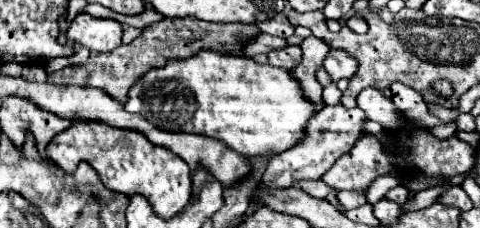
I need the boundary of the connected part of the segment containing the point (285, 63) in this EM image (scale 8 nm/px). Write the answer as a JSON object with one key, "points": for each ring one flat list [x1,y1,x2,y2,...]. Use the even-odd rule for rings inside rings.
{"points":[[294,45,268,53,268,65,282,67,286,71,292,71,300,61,302,61,302,51,300,47,294,47]]}

